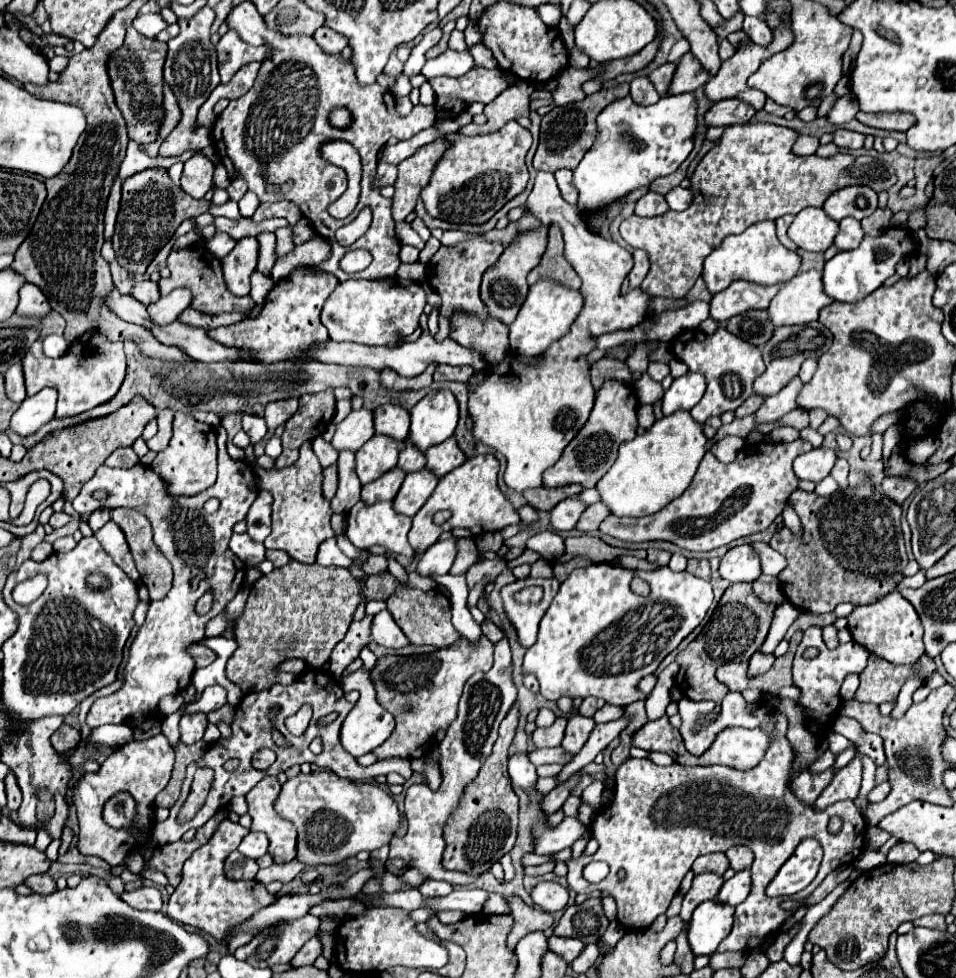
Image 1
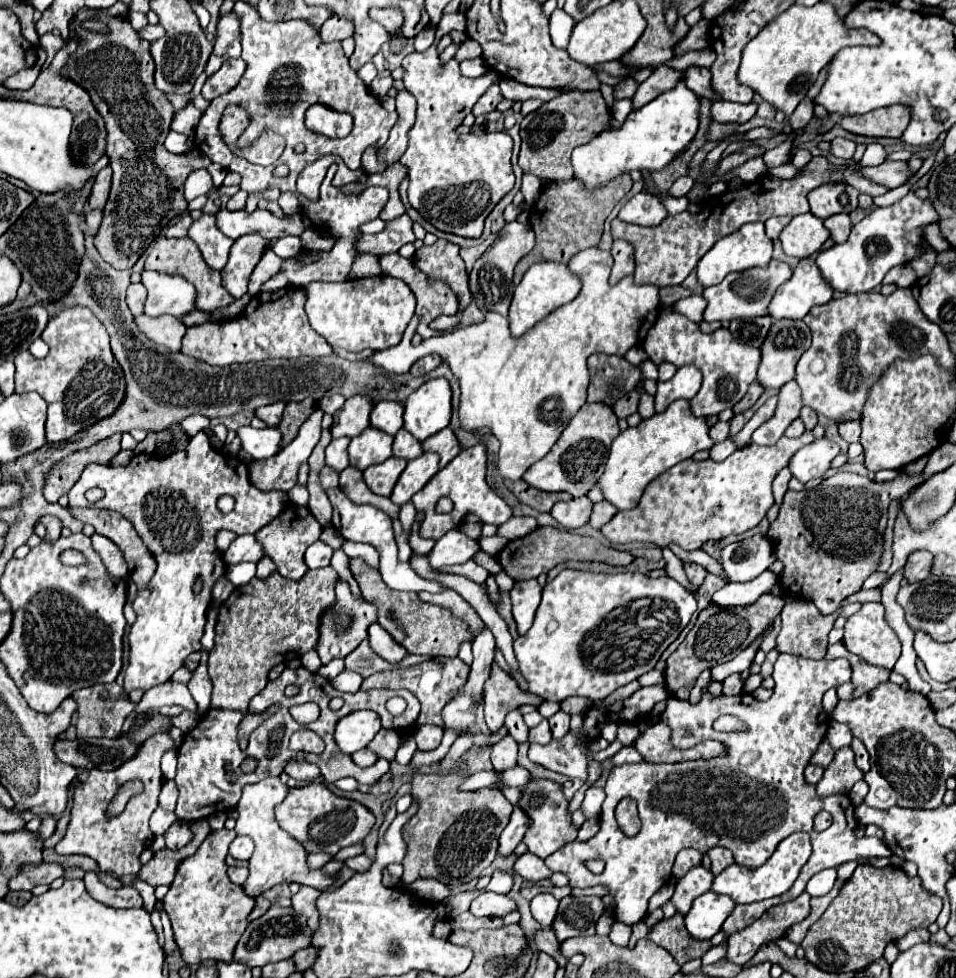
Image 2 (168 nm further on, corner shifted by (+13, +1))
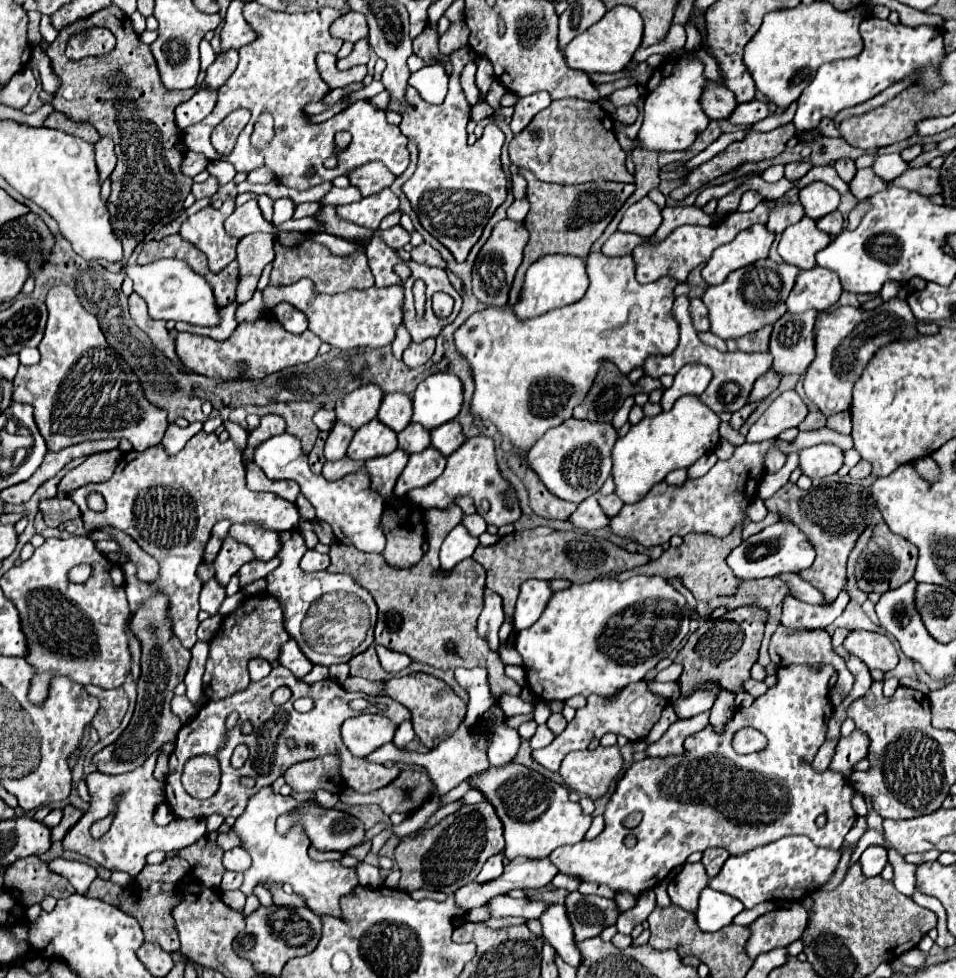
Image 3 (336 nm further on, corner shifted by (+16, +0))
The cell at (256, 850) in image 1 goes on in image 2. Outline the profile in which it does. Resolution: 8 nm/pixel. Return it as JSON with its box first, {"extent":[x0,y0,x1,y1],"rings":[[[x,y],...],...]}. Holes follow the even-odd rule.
{"extent":[229,835,253,861],"rings":[[[247,835],[237,837],[237,839],[229,845],[229,855],[235,857],[235,859],[245,861],[245,859],[251,857],[251,853],[253,853],[253,839],[247,837]]]}

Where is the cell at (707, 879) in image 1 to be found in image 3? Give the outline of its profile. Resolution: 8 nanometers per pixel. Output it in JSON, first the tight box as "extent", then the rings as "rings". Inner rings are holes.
{"extent":[668,862,710,912],"rings":[[[700,862],[684,864],[676,878],[672,878],[668,884],[670,900],[688,912],[696,912],[700,892],[708,886],[708,882],[710,878]]]}

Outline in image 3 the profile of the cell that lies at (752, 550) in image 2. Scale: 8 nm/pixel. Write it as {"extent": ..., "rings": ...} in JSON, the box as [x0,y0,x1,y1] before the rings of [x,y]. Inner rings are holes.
{"extent":[728,520,814,580],"rings":[[[780,520],[776,524],[766,526],[762,532],[750,536],[740,544],[740,548],[734,548],[728,556],[728,566],[732,568],[734,576],[740,580],[752,580],[752,578],[766,578],[766,576],[780,576],[786,572],[800,574],[814,562],[814,546],[810,544],[808,536],[796,528],[796,524],[788,520]]]}

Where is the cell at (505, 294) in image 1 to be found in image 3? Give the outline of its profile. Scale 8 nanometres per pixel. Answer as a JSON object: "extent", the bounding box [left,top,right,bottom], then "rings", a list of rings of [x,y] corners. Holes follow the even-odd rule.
{"extent":[472,220,528,308],"rings":[[[502,220],[496,224],[496,228],[492,230],[492,236],[486,240],[486,244],[482,246],[474,270],[472,270],[472,290],[474,296],[488,304],[488,306],[498,306],[504,308],[508,302],[508,290],[512,286],[514,274],[522,262],[522,250],[528,242],[528,230],[522,222],[514,222],[514,220]]]}

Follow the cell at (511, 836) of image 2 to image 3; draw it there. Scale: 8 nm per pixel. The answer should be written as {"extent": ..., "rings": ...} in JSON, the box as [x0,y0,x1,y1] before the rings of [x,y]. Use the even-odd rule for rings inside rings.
{"extent":[474,854,504,884],"rings":[[[496,854],[496,856],[488,858],[486,864],[484,864],[484,868],[480,870],[480,874],[476,876],[474,882],[484,884],[484,882],[490,882],[490,880],[496,880],[496,878],[502,874],[502,870],[504,870],[504,866],[502,866],[502,858],[504,858],[504,854]]]}

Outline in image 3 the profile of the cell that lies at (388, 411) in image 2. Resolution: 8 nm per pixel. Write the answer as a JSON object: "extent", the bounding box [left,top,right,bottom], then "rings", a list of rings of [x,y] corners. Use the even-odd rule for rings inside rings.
{"extent":[378,394,412,432],"rings":[[[386,394],[378,412],[378,420],[390,426],[394,432],[402,432],[410,424],[412,398],[408,394]]]}

